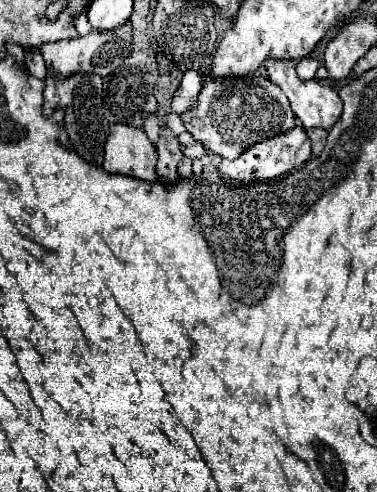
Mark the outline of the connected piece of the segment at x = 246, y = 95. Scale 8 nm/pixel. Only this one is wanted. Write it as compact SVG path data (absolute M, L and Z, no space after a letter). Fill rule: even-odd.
M206 72L196 106L182 112L180 118L196 142L226 160L236 160L236 156L242 156L252 144L284 134L296 126L288 98L264 74L212 78Z

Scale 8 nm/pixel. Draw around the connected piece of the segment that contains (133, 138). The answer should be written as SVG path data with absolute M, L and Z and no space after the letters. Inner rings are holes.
M112 124L104 146L104 170L156 182L156 148L140 128Z

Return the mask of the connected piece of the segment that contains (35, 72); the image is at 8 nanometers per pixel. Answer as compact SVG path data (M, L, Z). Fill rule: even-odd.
M28 48L24 52L25 65L30 74L43 80L47 74L47 67L40 53L40 49Z

